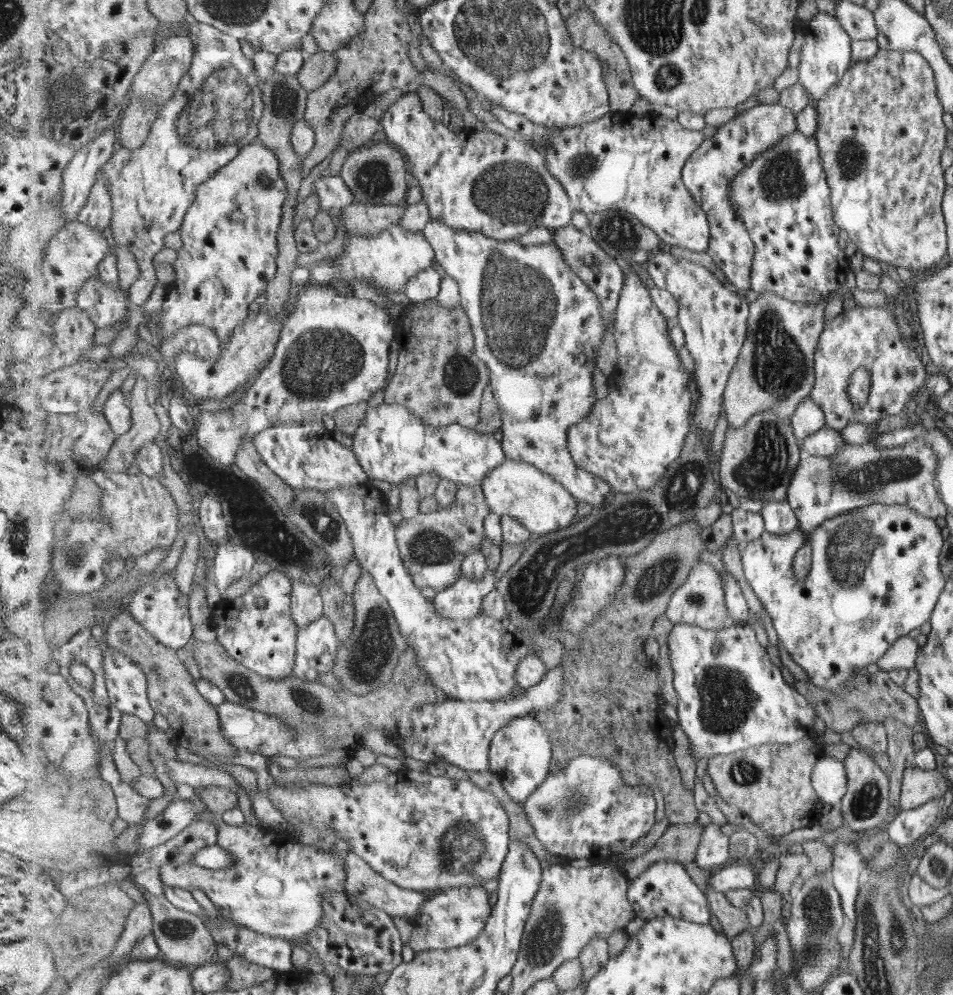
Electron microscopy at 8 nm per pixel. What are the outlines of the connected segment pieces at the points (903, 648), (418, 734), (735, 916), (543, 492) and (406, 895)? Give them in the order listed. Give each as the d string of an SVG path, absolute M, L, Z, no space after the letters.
M901 636L891 643L885 653L876 661L880 671L904 669L912 671L918 650L917 642L909 636Z
M552 666L543 680L526 689L523 694L498 701L464 701L451 699L443 704L431 701L421 704L413 712L414 732L399 746L404 754L423 762L445 760L463 770L489 771L489 751L494 735L514 717L524 717L555 706L563 690L563 670Z
M708 884L706 895L713 914L722 926L723 935L727 936L729 940L735 939L737 935L751 928L749 916L746 915L745 911L740 911L738 907L731 904L726 893L715 890L711 884Z
M505 459L503 466L493 469L481 486L492 512L501 516L513 516L531 530L534 537L551 534L569 528L578 520L577 499L553 476L519 459Z
M354 852L349 853L349 855L345 855L345 862L347 862L345 863L347 868L345 870L346 887L344 888L344 891L355 899L365 901L376 908L385 910L385 912L387 912L391 917L399 917L407 921L413 920L415 915L419 913L421 905L423 905L425 901L429 901L429 899L431 899L429 896L426 898L425 894L422 894L421 891L401 888L401 886L397 886L397 884L387 881L383 876L375 873L369 864Z

